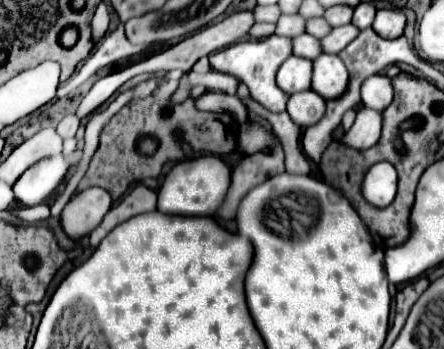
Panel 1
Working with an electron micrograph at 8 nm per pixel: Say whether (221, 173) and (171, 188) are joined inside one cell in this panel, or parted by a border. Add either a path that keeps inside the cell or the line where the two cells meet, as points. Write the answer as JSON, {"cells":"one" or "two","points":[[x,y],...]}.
{"cells":"one","points":[[173,185]]}

